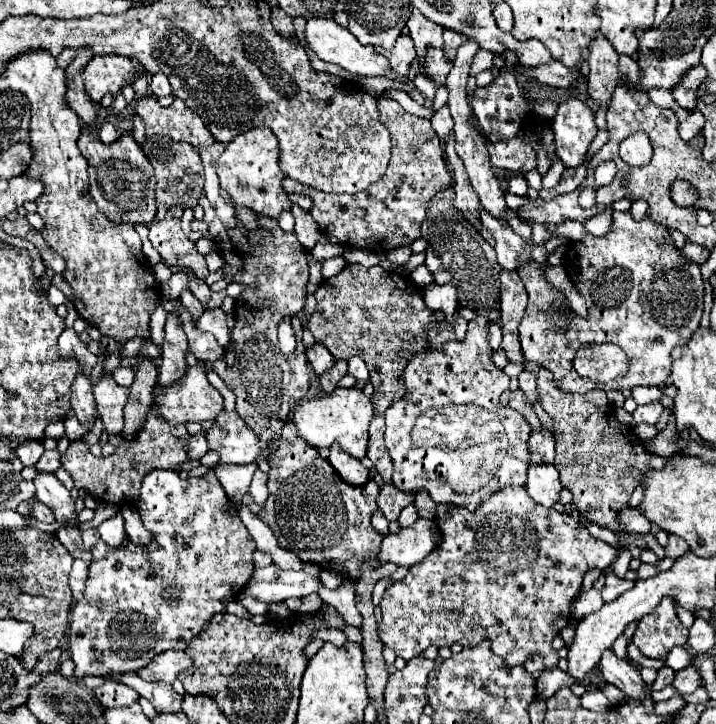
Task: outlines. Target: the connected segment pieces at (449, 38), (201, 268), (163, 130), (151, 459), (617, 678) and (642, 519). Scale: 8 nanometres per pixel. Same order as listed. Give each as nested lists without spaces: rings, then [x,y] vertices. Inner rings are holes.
[[[444,30],[444,54],[448,60],[454,60],[456,58],[456,50],[460,48],[460,44],[464,44],[468,38],[460,32],[454,32],[454,30]]]
[[[170,206],[164,220],[150,226],[150,242],[168,266],[188,266],[200,280],[208,276],[206,260],[198,254],[196,244],[182,232],[180,218],[184,206]]]
[[[144,96],[136,104],[136,114],[144,120],[146,136],[168,136],[174,142],[188,142],[194,148],[210,146],[216,138],[208,132],[198,114],[194,114],[180,98],[172,106],[162,108],[156,96]]]
[[[152,406],[148,410],[148,420],[144,422],[140,436],[136,436],[130,444],[126,440],[122,440],[118,444],[116,454],[112,454],[108,458],[102,458],[102,456],[96,458],[90,452],[90,444],[76,440],[76,442],[70,442],[66,454],[60,458],[60,462],[62,462],[62,468],[72,476],[74,486],[86,490],[98,502],[134,504],[134,500],[138,498],[138,492],[140,492],[140,472],[152,472],[156,468],[168,470],[180,462],[186,462],[188,460],[188,452],[186,452],[188,440],[190,440],[190,434],[186,432],[184,424],[168,426],[166,422],[160,422],[160,418],[156,418],[156,406]]]
[[[604,650],[602,660],[600,660],[600,670],[606,682],[618,686],[630,700],[642,702],[646,696],[650,696],[650,690],[644,684],[640,672],[632,668],[628,662],[618,660],[612,650]]]
[[[626,508],[620,512],[620,522],[628,532],[638,532],[638,534],[648,534],[652,524],[650,520],[640,512],[640,508]]]

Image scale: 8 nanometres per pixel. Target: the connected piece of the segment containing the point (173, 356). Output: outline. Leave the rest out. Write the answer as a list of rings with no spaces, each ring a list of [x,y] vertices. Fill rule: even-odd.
[[[170,314],[166,322],[166,340],[162,344],[162,364],[160,364],[160,374],[158,374],[158,384],[166,386],[184,376],[186,370],[186,354],[188,342],[186,334],[180,326],[178,316]]]

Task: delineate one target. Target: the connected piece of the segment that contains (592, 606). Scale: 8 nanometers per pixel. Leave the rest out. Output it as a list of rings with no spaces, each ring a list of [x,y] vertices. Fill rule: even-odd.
[[[592,588],[588,592],[580,592],[580,596],[576,596],[576,602],[572,606],[572,618],[580,620],[582,616],[596,612],[602,604],[604,604],[604,600],[602,600],[602,594],[598,590]]]

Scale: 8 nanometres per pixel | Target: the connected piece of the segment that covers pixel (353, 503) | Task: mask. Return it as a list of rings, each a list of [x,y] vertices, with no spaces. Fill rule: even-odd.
[[[286,424],[274,442],[278,448],[270,458],[270,498],[266,500],[260,518],[272,528],[278,546],[282,550],[292,550],[304,562],[342,572],[342,576],[352,580],[364,566],[378,568],[376,554],[380,550],[382,534],[370,524],[370,518],[378,508],[376,482],[370,480],[364,486],[346,484],[336,470],[320,458],[318,450],[298,436],[292,424]]]

